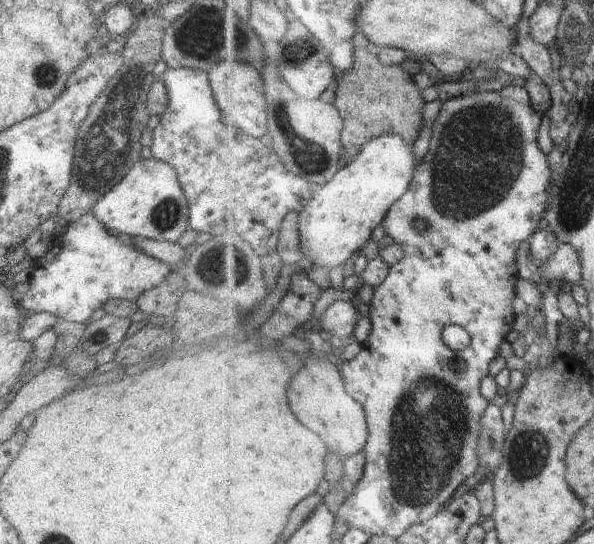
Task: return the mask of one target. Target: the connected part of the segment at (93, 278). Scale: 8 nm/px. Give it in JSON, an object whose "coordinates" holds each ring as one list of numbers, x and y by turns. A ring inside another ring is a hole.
{"coordinates":[[93,212,84,214,79,220,69,223,64,234,53,236,45,258,30,260,30,288,17,301,25,314,48,312,71,322,89,322,94,310,102,308,111,299,137,300,145,291,159,286,170,273,167,263,140,251,129,240,121,240,115,232,110,232]]}

